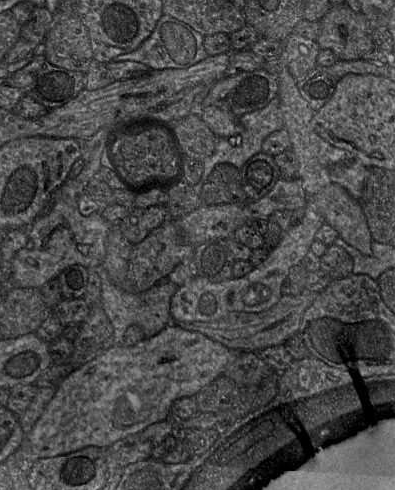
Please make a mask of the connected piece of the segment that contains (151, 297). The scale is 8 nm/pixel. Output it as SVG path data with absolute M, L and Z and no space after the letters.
M103 263L93 268L101 278L101 305L113 326L114 345L121 344L127 328L133 324L138 325L146 338L152 337L162 331L171 318L171 298L179 286L171 281L156 284L150 289L140 293L128 293L119 289L110 280Z

